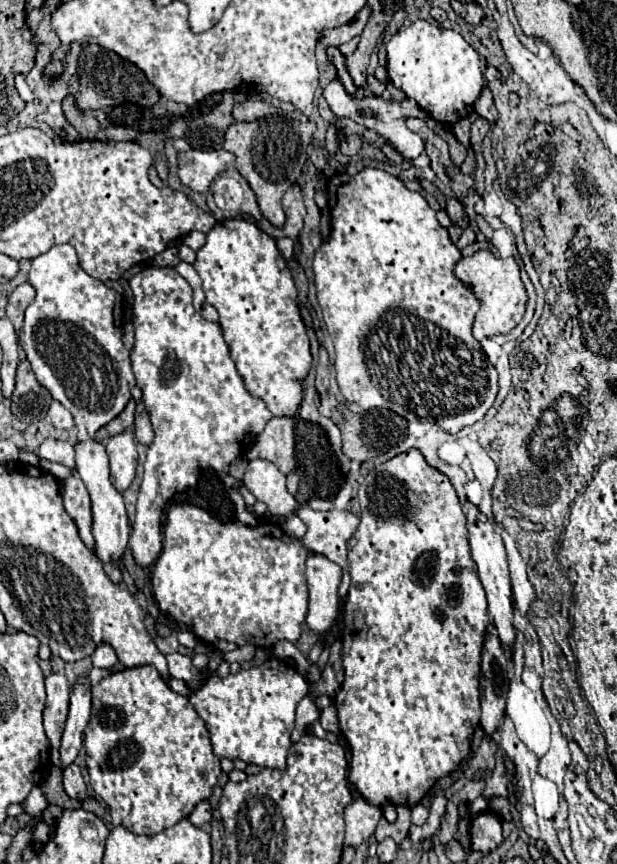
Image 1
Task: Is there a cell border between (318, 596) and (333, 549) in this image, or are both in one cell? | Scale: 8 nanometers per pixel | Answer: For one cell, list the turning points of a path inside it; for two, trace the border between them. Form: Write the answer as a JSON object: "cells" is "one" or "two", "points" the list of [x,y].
{"cells":"two","points":[[308,553],[325,556],[325,558],[335,562],[335,564],[342,568],[342,580],[338,587],[341,600]]}

